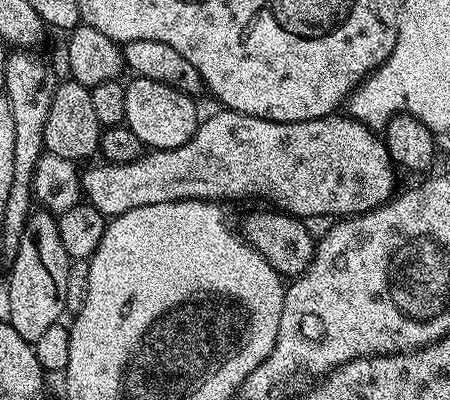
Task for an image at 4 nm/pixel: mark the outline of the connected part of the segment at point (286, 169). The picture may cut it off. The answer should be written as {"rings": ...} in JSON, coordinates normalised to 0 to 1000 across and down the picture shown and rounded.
{"rings":[[[516,270],[484,275],[469,293],[444,308],[440,325],[411,355],[411,365],[391,370],[347,370],[307,390],[296,405],[276,410],[240,410],[236,405],[204,408],[202,423],[187,428],[180,440],[180,468],[191,508],[204,510],[224,535],[240,545],[253,545],[278,535],[287,525],[304,525],[304,515],[340,515],[349,505],[393,505],[396,500],[473,500],[480,505],[507,505],[504,500],[531,500],[538,490],[587,490],[604,500],[613,523],[627,525],[644,538],[667,545],[682,540],[736,540],[733,545],[769,545],[776,540],[800,540],[802,533],[820,528],[822,520],[838,520],[844,510],[858,510],[871,498],[878,470],[878,438],[882,423],[869,405],[869,388],[860,380],[860,363],[849,348],[842,350],[831,328],[813,310],[791,300],[771,285],[738,285],[716,290],[709,300],[680,300],[678,305],[607,305],[589,295],[571,295],[553,285],[520,280]]]}

